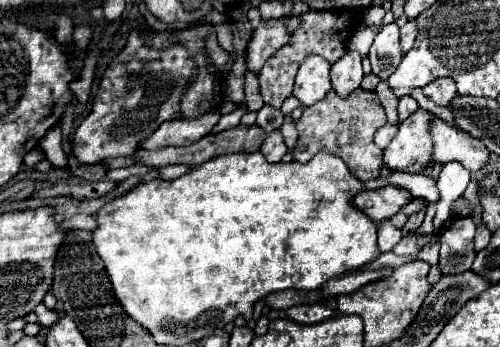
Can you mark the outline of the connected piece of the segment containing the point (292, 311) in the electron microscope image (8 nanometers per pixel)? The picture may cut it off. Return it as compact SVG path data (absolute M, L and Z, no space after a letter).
M296 305L296 307L290 307L286 313L292 321L296 321L300 325L320 323L320 321L334 315L334 311L328 309L326 305Z

